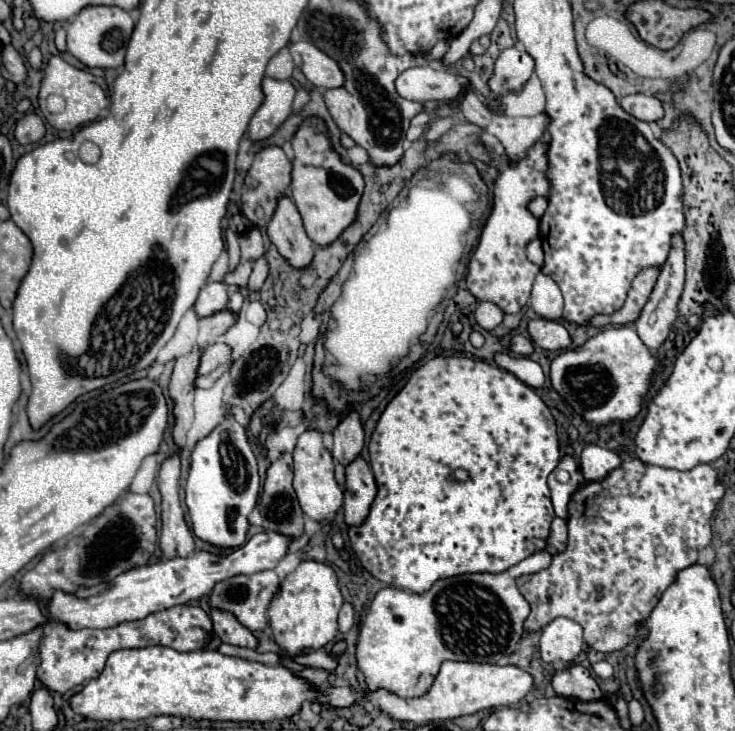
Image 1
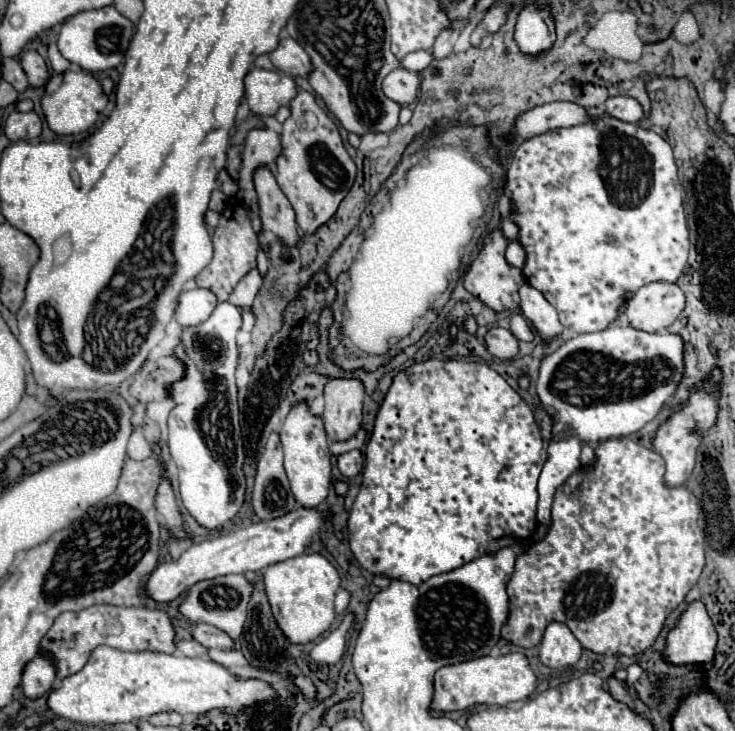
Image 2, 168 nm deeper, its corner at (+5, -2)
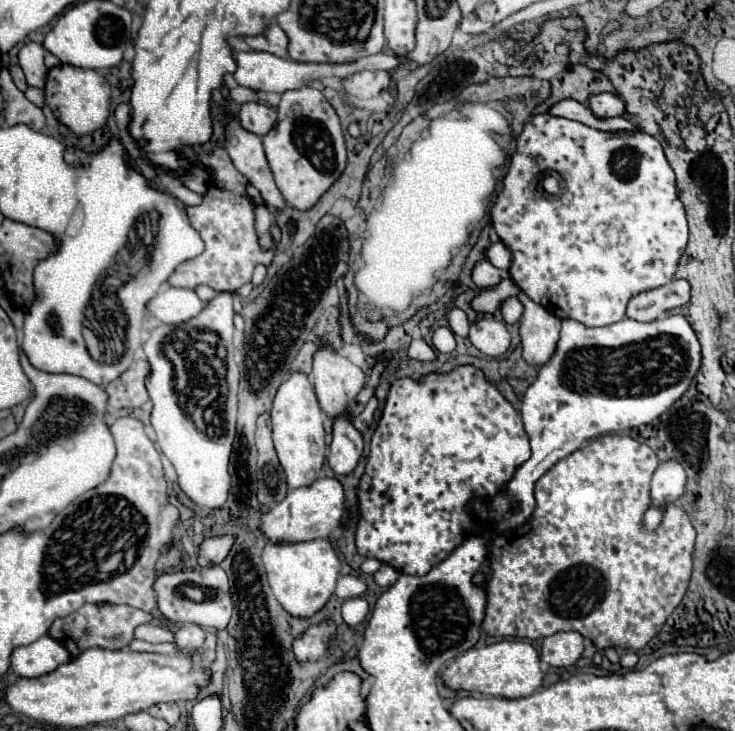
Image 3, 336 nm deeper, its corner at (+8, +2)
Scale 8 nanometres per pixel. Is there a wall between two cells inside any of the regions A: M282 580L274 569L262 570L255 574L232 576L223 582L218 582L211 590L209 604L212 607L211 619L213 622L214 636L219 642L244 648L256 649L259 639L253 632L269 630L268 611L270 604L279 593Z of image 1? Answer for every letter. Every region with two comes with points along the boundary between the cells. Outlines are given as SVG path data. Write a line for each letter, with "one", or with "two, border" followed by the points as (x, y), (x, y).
A: two, border (212, 607), (220, 607), (230, 611), (252, 632)

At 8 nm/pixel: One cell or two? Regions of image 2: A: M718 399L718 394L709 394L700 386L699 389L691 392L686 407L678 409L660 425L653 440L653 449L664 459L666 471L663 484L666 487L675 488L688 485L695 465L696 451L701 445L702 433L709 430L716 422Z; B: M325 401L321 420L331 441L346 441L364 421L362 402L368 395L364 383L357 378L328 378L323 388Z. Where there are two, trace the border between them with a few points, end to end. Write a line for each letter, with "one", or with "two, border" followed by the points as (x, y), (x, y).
A: one
B: one

